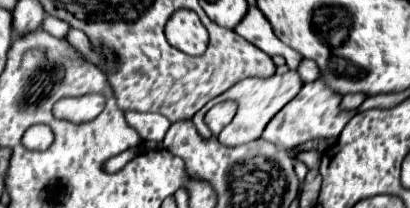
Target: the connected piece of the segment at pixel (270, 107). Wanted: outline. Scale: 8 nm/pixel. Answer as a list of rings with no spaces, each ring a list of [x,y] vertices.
[[[290,70],[290,72],[282,74],[282,76],[274,74],[274,76],[268,78],[268,80],[260,80],[260,86],[256,86],[256,78],[240,80],[240,82],[234,84],[230,90],[226,90],[226,92],[220,94],[220,96],[216,96],[214,100],[210,100],[200,112],[196,112],[192,121],[196,124],[196,128],[198,128],[198,132],[200,132],[202,138],[212,138],[210,128],[204,124],[204,114],[206,114],[212,106],[216,106],[216,104],[220,104],[220,102],[224,102],[224,100],[234,100],[234,102],[238,104],[236,116],[234,116],[232,122],[218,134],[218,142],[224,144],[224,146],[240,146],[240,144],[246,144],[246,142],[252,142],[252,140],[260,138],[260,134],[262,134],[264,126],[270,122],[270,118],[300,92],[300,86],[302,86],[300,76],[298,76],[294,70]]]

